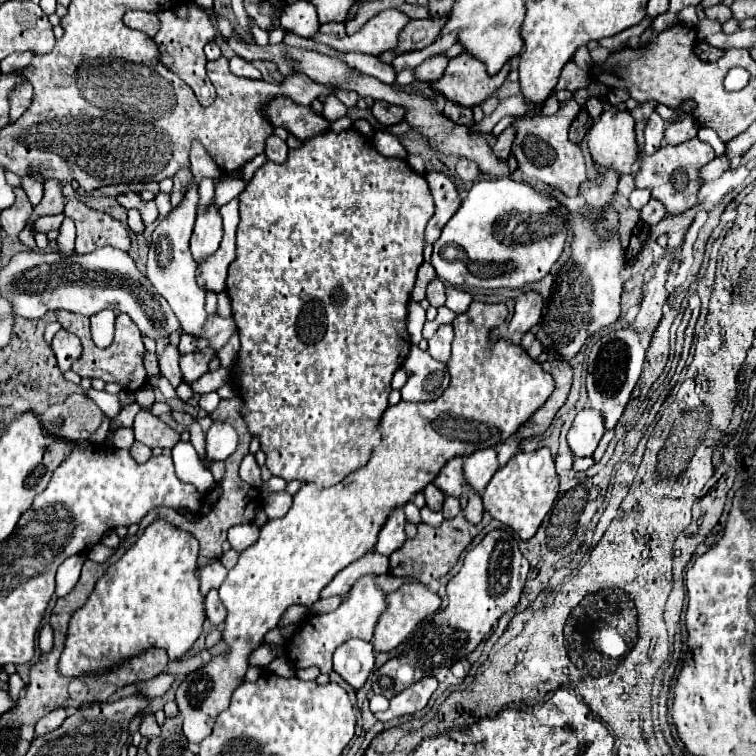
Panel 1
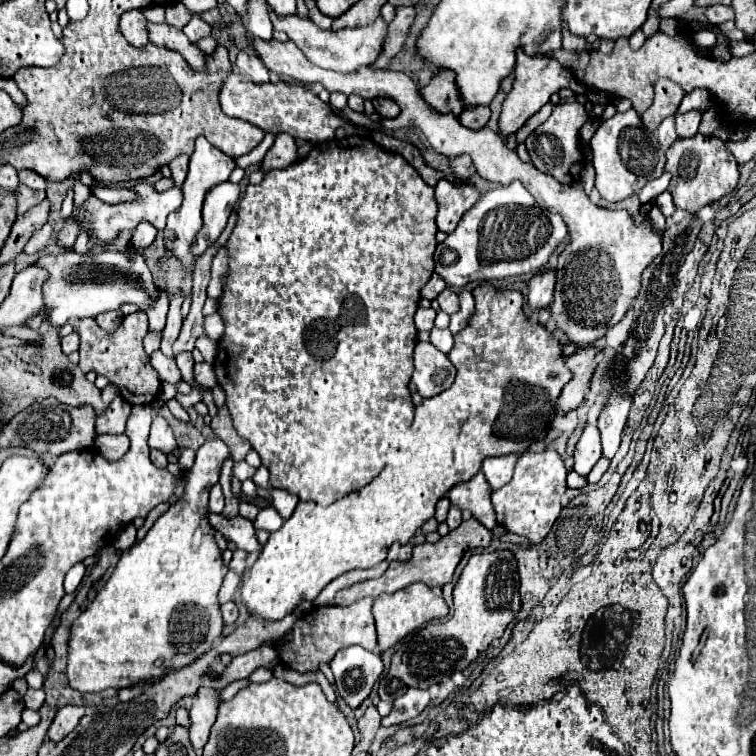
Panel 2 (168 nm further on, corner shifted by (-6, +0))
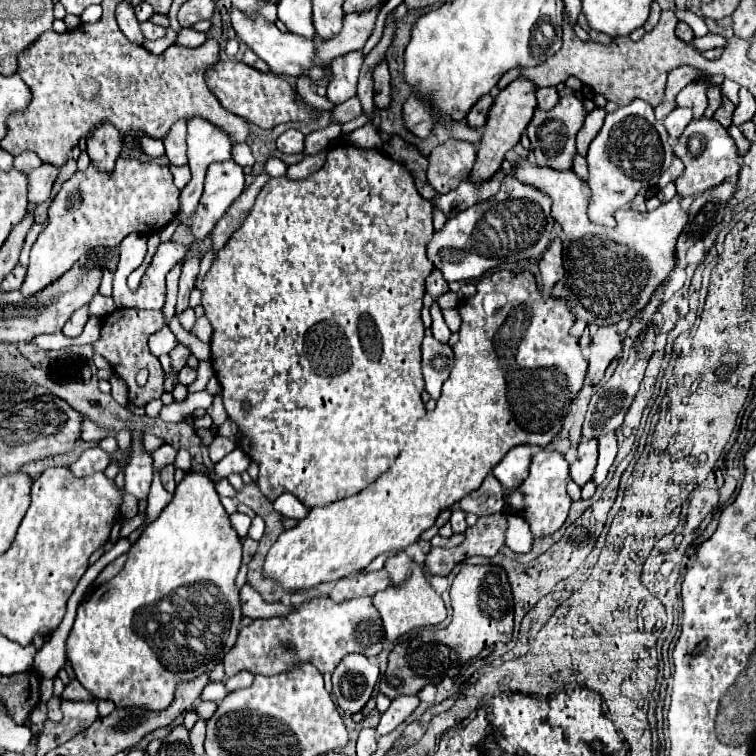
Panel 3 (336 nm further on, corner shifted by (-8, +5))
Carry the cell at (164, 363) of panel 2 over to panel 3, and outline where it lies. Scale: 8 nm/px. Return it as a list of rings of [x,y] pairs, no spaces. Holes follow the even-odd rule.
[[[163,326],[157,334],[153,334],[153,336],[149,338],[149,348],[151,348],[151,352],[153,352],[155,356],[161,356],[161,354],[171,352],[173,346],[177,346],[177,344],[179,344],[179,342],[177,342],[175,334],[173,334],[167,326]]]

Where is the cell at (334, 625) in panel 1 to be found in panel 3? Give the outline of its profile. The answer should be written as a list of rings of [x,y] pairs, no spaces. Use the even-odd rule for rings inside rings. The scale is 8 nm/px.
[[[317,596],[301,606],[295,606],[287,616],[275,616],[269,620],[255,620],[253,624],[241,628],[237,646],[225,656],[225,674],[235,676],[241,670],[253,674],[281,674],[293,660],[311,662],[321,674],[333,672],[339,660],[351,652],[363,656],[377,656],[383,650],[385,632],[379,612],[371,604],[371,598],[353,598],[341,604],[335,604],[329,596]],[[283,642],[291,642],[295,652],[287,652]]]

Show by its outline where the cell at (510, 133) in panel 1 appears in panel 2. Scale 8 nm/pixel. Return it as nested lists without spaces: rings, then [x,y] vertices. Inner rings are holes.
[[[547,103],[547,105],[543,105],[541,107],[541,111],[537,111],[531,119],[527,119],[525,121],[525,125],[515,133],[515,139],[517,139],[517,143],[523,143],[549,115],[551,115],[551,111],[553,111],[553,103]]]

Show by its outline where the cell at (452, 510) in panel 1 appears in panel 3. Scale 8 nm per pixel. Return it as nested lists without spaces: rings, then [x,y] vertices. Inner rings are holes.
[[[455,504],[453,508],[451,508],[451,526],[453,526],[453,532],[457,534],[457,532],[465,532],[467,530],[467,524],[465,524],[465,512]]]

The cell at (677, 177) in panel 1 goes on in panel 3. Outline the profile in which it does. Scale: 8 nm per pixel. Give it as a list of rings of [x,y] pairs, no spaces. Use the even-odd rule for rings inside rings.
[[[703,116],[699,120],[693,120],[685,128],[685,132],[681,134],[681,138],[673,150],[675,150],[675,156],[679,156],[685,164],[683,174],[675,180],[679,196],[697,196],[697,194],[721,184],[725,178],[735,178],[739,174],[735,142],[727,134],[727,130],[711,118]]]

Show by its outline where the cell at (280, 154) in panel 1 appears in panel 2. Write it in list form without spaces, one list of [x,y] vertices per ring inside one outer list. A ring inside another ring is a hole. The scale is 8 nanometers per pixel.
[[[279,133],[273,147],[267,151],[263,163],[261,163],[261,171],[269,171],[269,169],[287,169],[293,161],[297,159],[297,145],[295,139],[287,133]]]

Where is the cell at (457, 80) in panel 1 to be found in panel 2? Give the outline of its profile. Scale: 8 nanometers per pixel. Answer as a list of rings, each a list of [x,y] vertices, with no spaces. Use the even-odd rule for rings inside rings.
[[[441,69],[431,79],[431,83],[421,89],[421,95],[439,113],[453,113],[455,117],[459,117],[465,109],[459,87],[455,85],[455,73],[451,69]]]

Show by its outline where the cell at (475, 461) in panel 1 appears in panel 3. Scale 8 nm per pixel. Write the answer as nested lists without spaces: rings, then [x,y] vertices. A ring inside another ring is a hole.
[[[523,444],[523,446],[515,446],[513,450],[507,452],[507,456],[495,466],[493,474],[495,478],[501,482],[503,488],[517,488],[517,484],[521,484],[527,478],[529,472],[529,464],[531,464],[531,446]]]

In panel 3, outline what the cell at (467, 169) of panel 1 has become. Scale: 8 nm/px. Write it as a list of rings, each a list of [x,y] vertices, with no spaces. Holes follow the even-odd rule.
[[[449,138],[429,154],[427,180],[437,194],[447,194],[467,180],[475,164],[475,152],[477,150],[471,146],[471,142]]]

